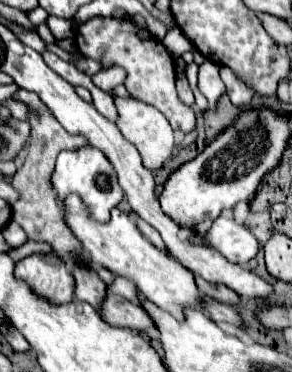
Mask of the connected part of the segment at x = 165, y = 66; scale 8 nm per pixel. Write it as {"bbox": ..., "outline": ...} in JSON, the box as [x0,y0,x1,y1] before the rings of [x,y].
{"bbox":[74,16,196,134],"outline":[[[130,16],[92,18],[82,26],[78,26],[74,44],[84,58],[98,60],[102,68],[110,68],[110,66],[124,68],[126,70],[124,86],[130,98],[146,102],[156,110],[160,110],[172,128],[188,134],[196,126],[194,110],[186,106],[176,94],[176,72],[174,72],[174,60],[170,52],[164,48],[164,44],[158,38],[154,38],[146,28],[138,26]]]}

